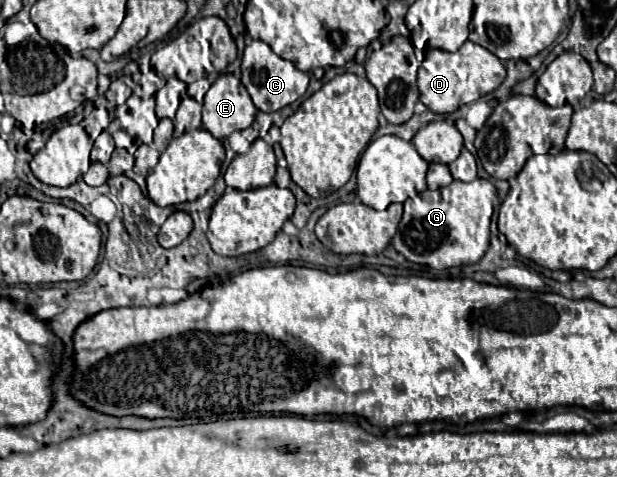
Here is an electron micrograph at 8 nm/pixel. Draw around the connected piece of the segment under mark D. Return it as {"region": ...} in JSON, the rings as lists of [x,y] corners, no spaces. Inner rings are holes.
{"region":[[[465,42],[457,52],[428,49],[417,73],[419,99],[435,114],[449,114],[463,104],[475,102],[493,92],[505,80],[505,66],[501,60],[475,42]]]}

